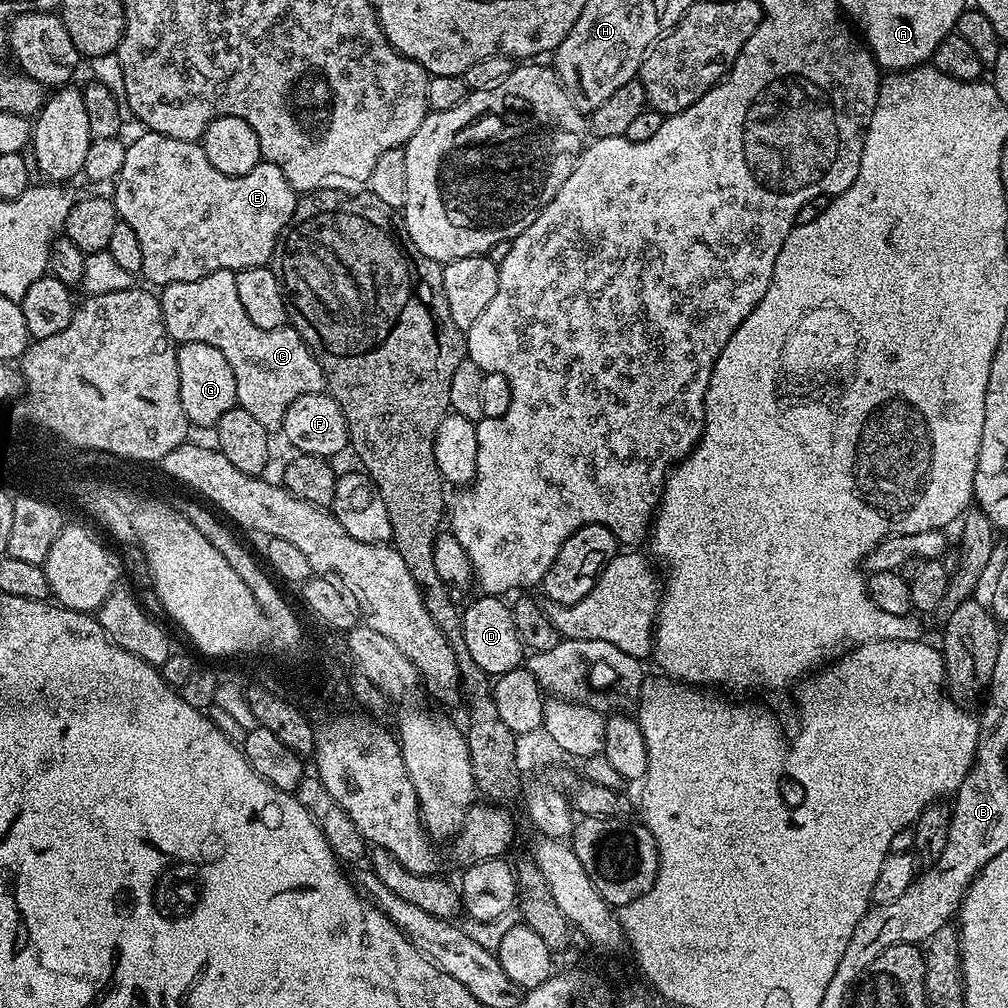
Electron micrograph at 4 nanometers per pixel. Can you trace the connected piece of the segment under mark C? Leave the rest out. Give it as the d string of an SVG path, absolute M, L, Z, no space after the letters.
M218 270L194 282L165 284L159 289L158 299L164 325L173 341L206 342L206 346L222 350L226 362L230 362L230 370L234 370L238 407L251 414L269 434L283 429L286 410L290 410L294 398L325 391L324 371L295 328L258 330L258 326L250 322L238 299L236 273Z

